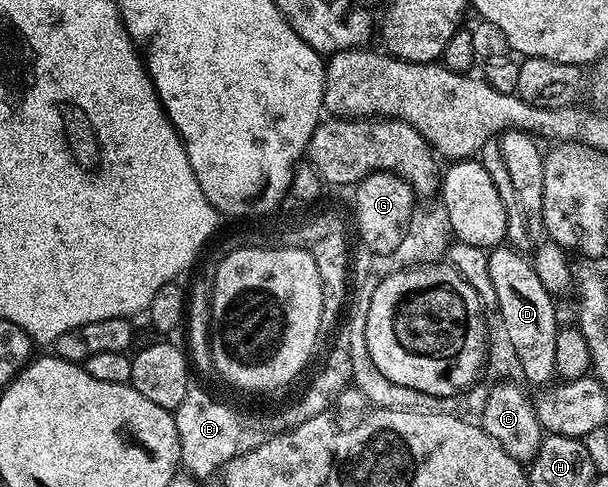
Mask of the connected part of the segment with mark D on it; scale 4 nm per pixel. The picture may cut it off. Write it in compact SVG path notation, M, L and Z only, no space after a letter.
M500 245L489 253L489 278L492 279L496 311L503 318L510 341L515 350L518 369L523 372L526 383L533 383L544 387L548 385L555 376L554 343L559 325L555 320L555 300L546 288L535 270L534 263L522 252L508 245Z

